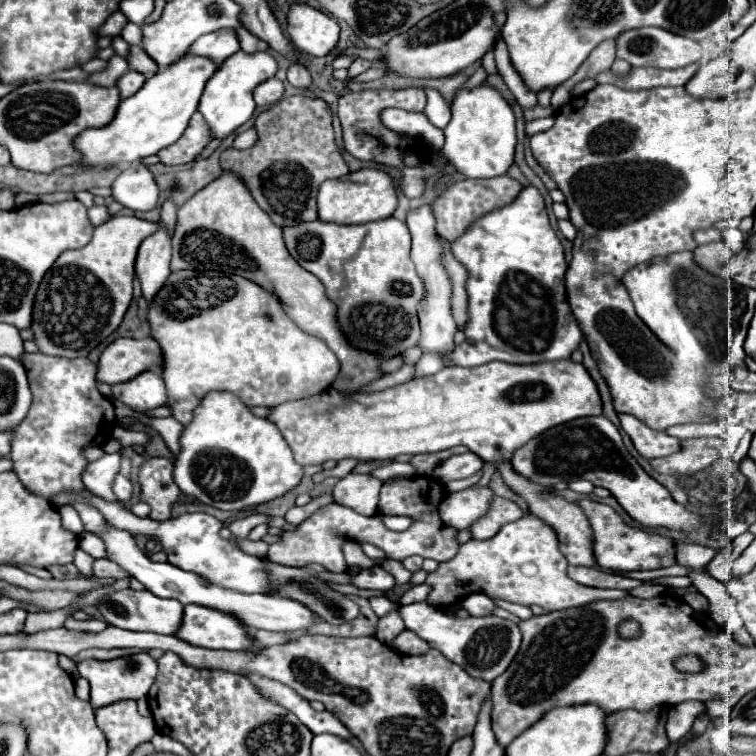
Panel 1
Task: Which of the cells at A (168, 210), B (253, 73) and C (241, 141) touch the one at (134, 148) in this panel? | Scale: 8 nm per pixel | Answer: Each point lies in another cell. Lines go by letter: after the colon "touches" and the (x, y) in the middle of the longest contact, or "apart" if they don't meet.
A: apart
B: touches (204, 87)
C: apart

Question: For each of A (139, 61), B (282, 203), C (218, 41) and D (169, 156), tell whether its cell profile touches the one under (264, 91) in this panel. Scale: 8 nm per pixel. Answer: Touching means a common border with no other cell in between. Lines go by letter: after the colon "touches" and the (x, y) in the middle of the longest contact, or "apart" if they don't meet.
A: apart
B: touches (275, 103)
C: apart
D: apart

